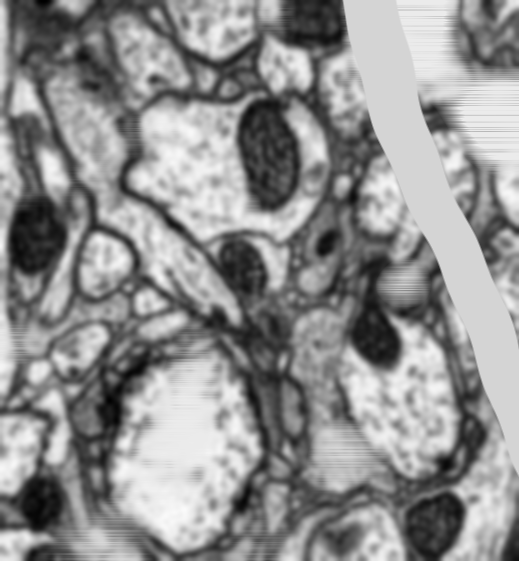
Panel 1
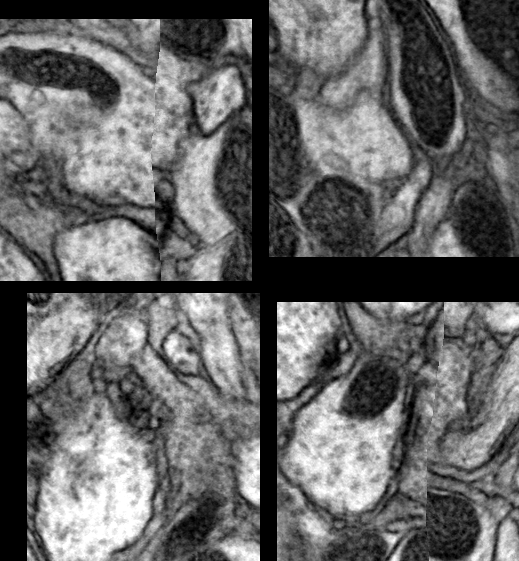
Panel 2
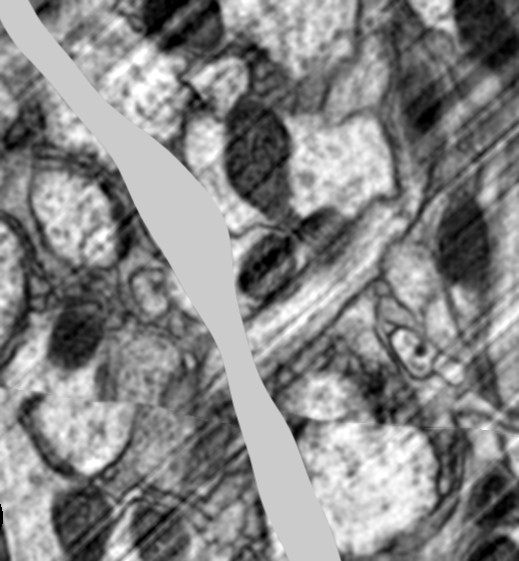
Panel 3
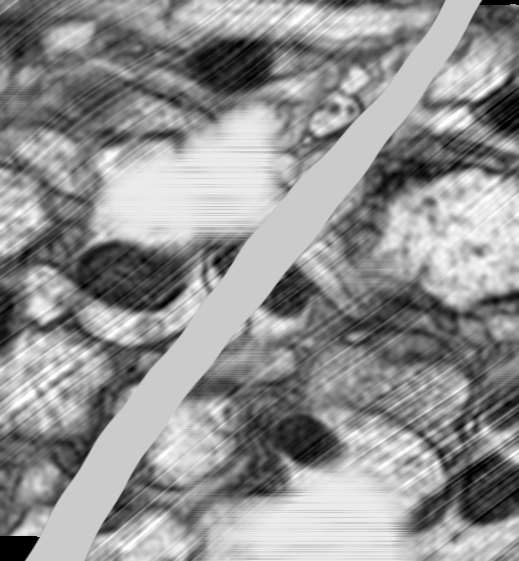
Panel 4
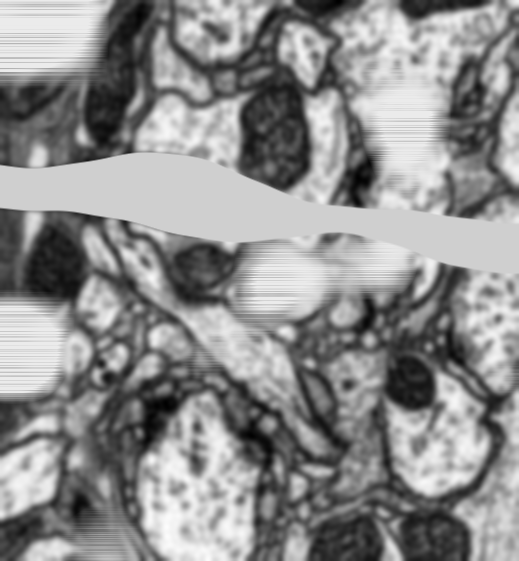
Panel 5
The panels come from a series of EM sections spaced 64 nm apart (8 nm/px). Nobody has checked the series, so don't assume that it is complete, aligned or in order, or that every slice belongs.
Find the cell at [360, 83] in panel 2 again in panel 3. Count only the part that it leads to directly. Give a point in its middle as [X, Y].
[361, 84]

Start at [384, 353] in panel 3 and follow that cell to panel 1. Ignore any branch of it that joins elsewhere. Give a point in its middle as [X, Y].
[165, 327]

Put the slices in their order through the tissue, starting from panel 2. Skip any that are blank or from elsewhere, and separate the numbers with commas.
2, 5, 3, 4, 1

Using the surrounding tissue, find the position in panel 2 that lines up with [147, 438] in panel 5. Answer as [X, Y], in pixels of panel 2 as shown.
[145, 425]

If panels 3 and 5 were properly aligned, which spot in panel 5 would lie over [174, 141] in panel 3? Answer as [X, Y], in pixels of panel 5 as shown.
[357, 117]

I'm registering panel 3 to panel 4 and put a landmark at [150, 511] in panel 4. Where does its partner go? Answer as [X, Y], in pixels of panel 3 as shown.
[5, 169]

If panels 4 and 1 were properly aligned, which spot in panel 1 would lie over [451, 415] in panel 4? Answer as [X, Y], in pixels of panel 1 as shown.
[358, 480]

